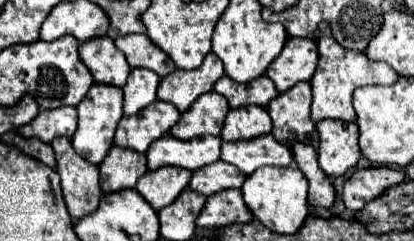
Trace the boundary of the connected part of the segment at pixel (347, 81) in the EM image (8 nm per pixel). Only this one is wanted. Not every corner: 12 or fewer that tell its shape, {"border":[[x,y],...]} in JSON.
{"border":[[320,23],[312,121],[356,121],[352,93],[398,73],[348,51]]}

